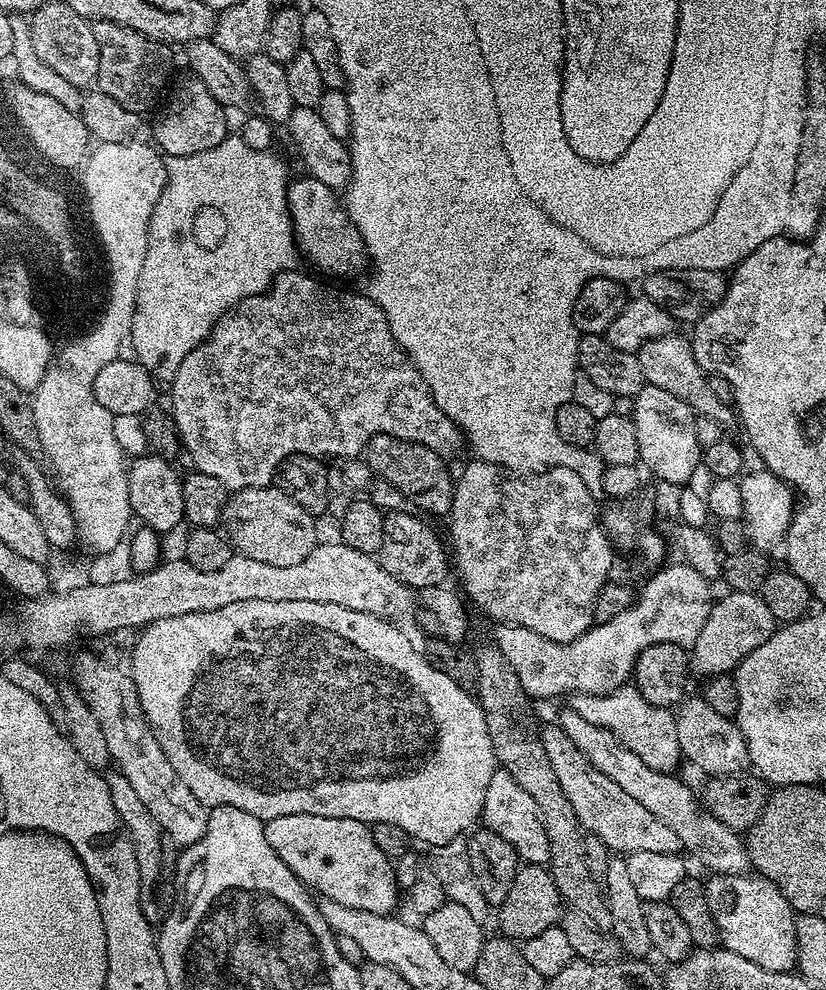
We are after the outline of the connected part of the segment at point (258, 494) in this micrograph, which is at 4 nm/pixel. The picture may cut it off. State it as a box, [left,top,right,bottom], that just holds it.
[221,484,320,566]

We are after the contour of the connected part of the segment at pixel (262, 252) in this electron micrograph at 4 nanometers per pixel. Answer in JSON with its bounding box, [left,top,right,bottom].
[130,134,298,382]

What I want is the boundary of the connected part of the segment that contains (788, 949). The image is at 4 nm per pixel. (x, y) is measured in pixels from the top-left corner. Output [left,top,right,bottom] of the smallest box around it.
[707,874,796,972]

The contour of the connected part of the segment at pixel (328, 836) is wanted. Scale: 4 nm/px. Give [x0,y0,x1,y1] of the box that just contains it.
[264,814,396,916]

